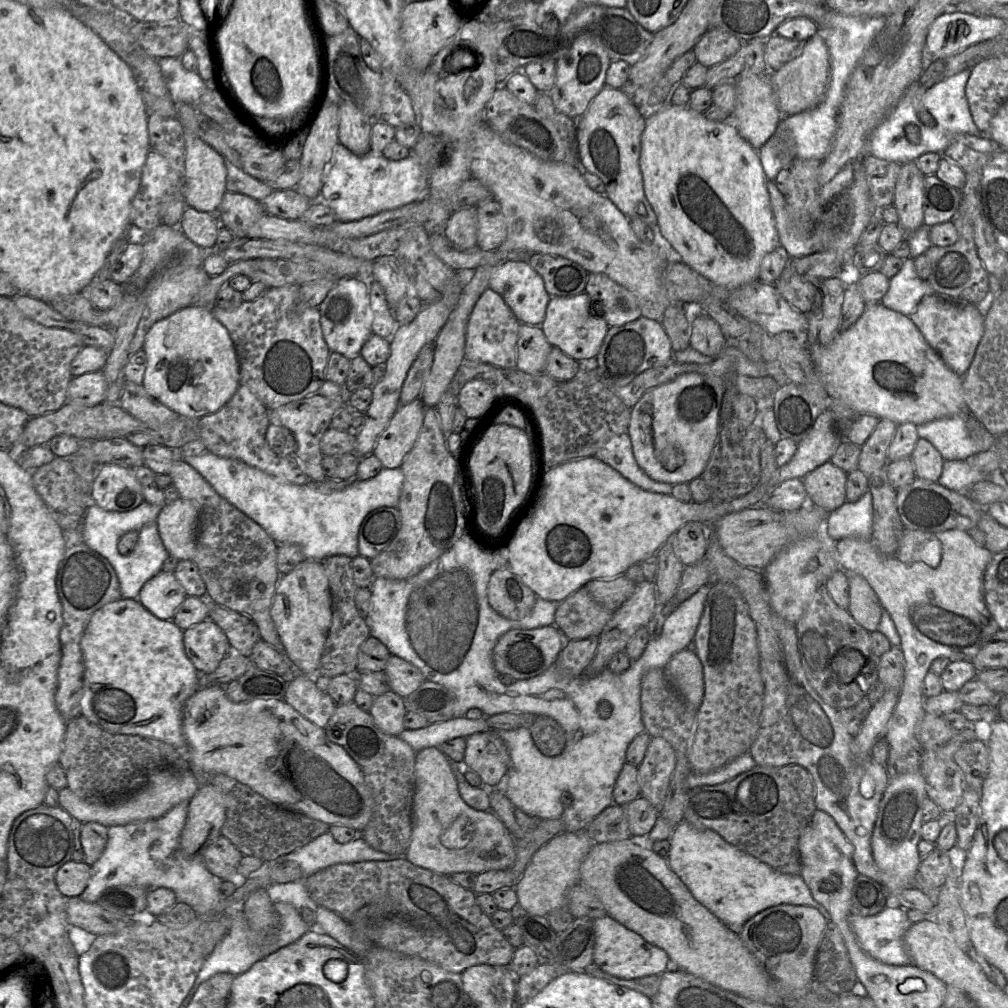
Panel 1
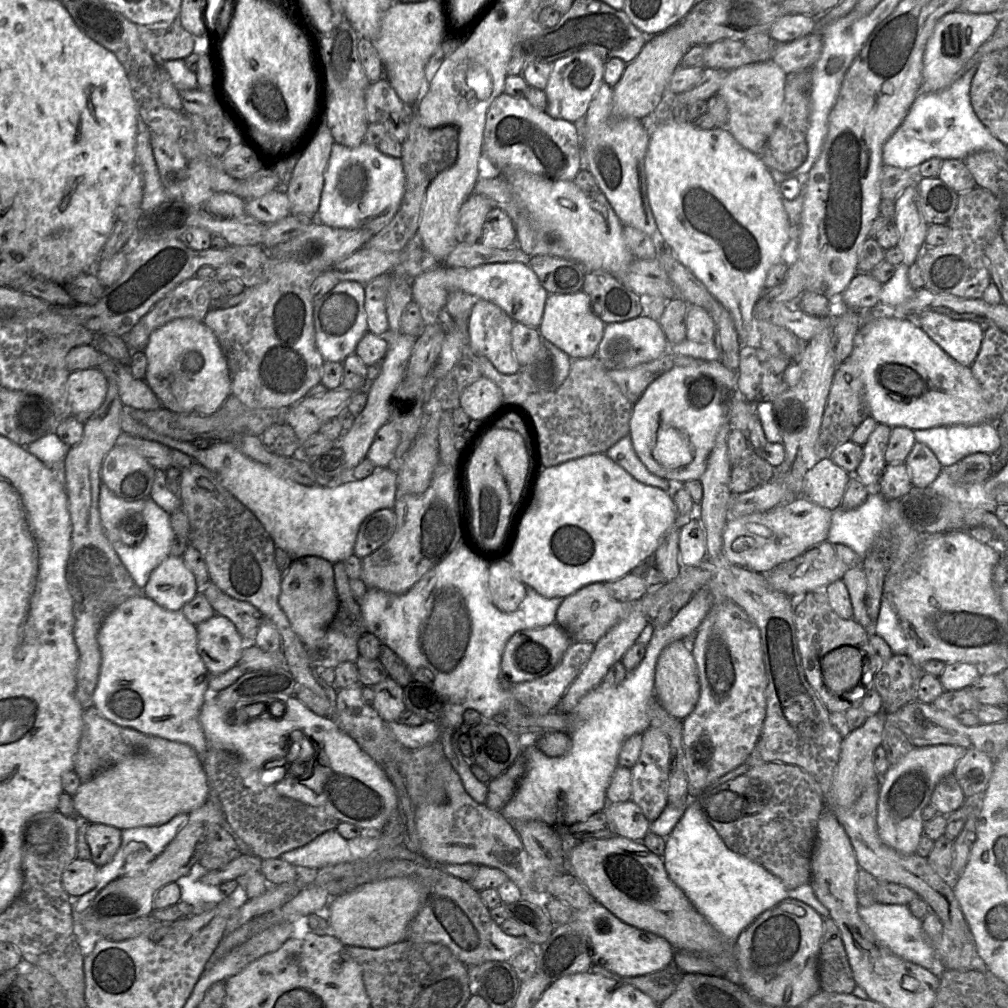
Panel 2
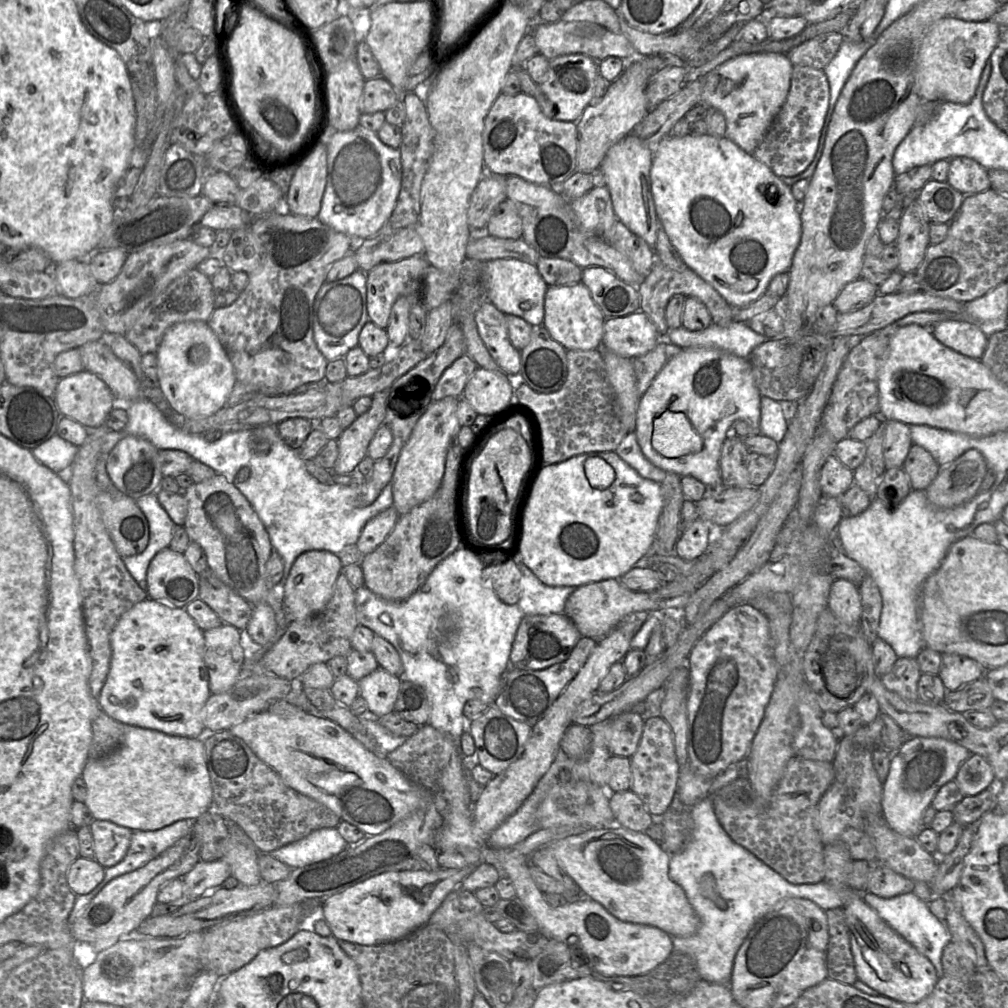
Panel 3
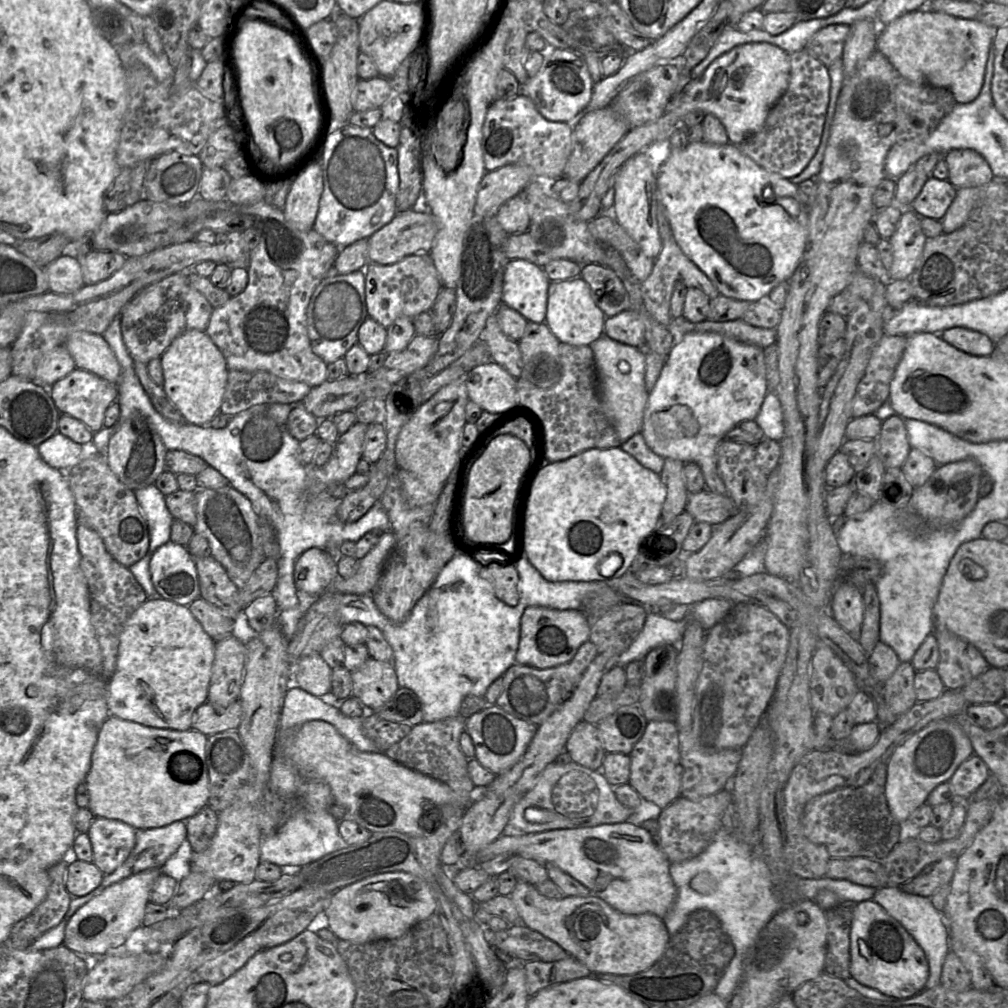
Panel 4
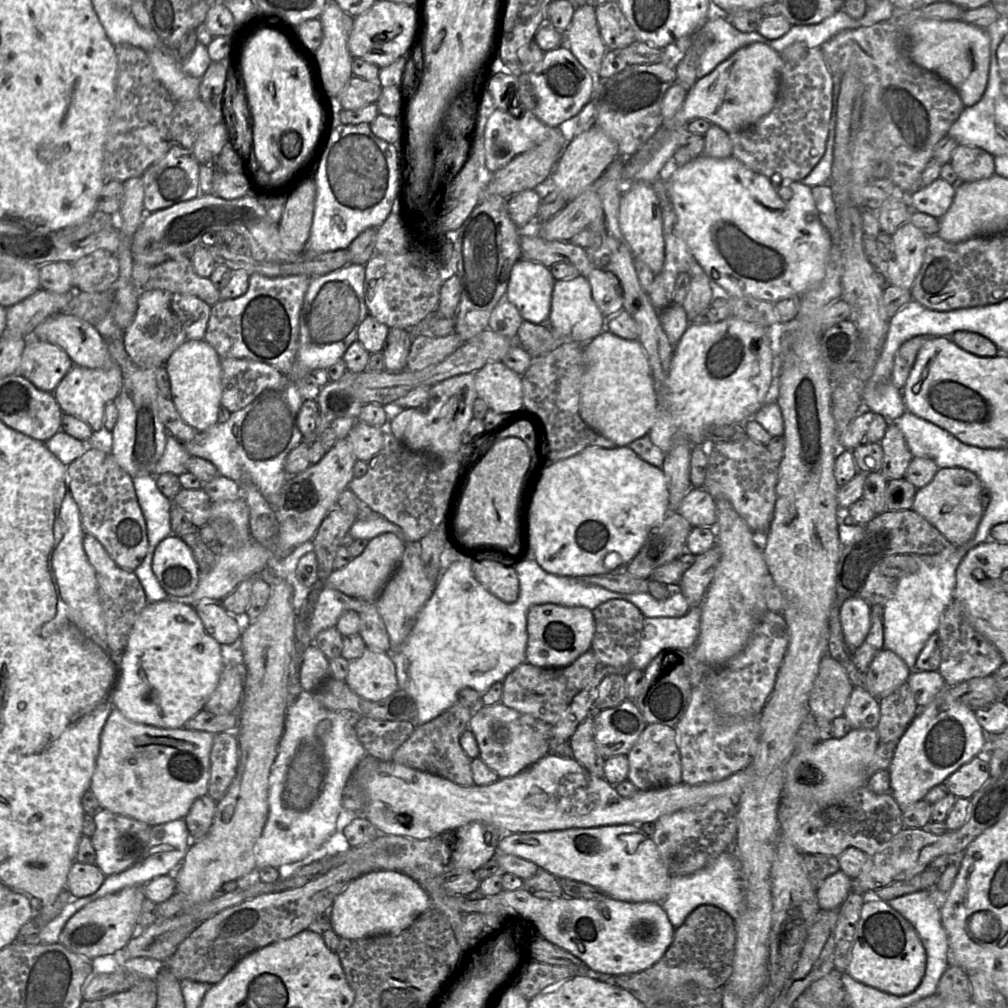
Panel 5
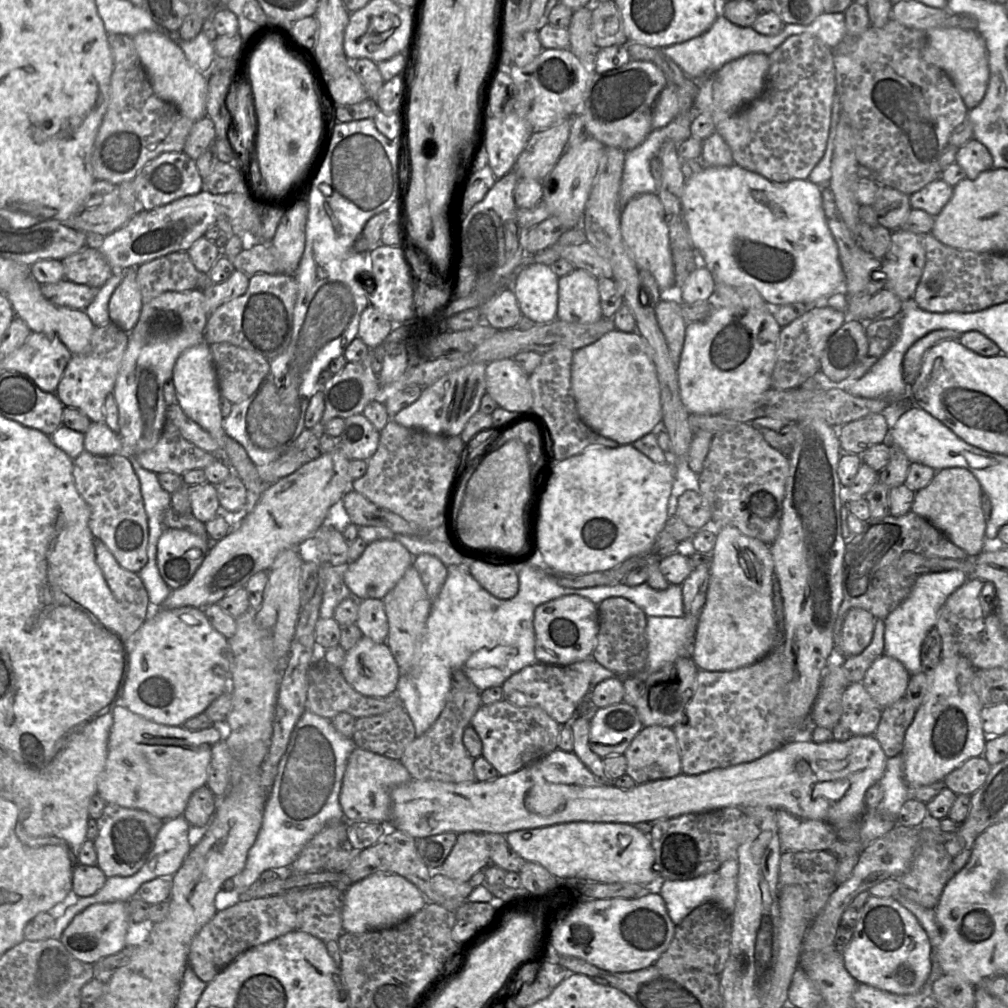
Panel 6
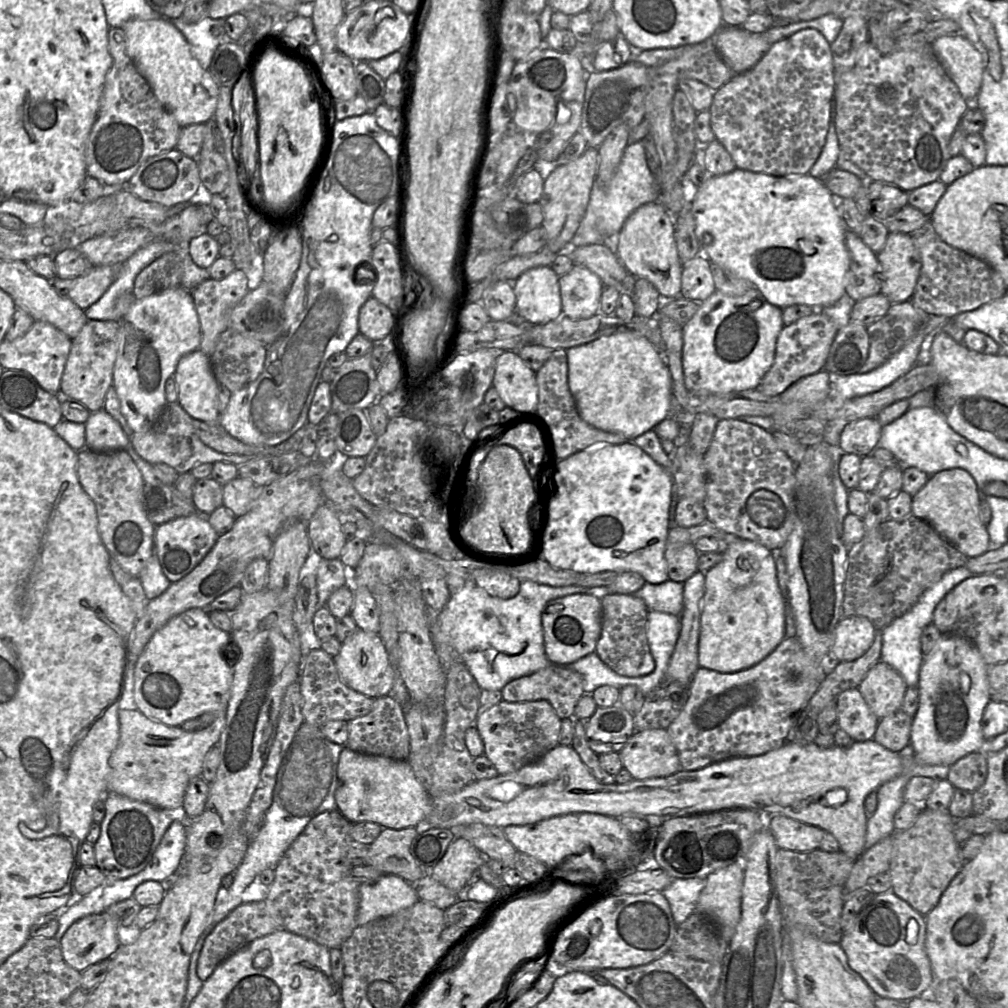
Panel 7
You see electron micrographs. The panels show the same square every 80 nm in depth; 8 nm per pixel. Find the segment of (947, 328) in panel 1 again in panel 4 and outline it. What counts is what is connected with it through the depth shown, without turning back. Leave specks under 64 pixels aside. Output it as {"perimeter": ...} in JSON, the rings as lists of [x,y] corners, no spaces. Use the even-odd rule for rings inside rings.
{"perimeter":[[[953,327],[939,334],[955,348],[974,356],[989,356],[995,350],[995,343],[985,334],[964,327]]]}

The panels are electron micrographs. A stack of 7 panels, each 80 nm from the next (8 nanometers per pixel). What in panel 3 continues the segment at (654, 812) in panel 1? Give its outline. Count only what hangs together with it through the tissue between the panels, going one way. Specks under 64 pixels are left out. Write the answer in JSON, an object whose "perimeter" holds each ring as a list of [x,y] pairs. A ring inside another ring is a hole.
{"perimeter":[[[633,791],[609,794],[609,804],[615,818],[615,825],[636,832],[644,832],[653,823],[651,814]]]}

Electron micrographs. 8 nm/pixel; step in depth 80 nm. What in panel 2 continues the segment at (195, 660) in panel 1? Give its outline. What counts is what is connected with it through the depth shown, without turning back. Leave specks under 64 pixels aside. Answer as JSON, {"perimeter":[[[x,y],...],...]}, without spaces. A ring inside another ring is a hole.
{"perimeter":[[[215,614],[196,626],[197,651],[210,676],[222,674],[239,662],[246,641],[234,624]]]}

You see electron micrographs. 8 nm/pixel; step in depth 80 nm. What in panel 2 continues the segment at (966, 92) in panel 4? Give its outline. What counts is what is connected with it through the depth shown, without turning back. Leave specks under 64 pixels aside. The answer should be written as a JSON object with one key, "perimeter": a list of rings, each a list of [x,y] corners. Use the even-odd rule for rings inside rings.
{"perimeter":[[[959,9],[945,14],[935,25],[929,37],[923,58],[923,79],[920,92],[934,93],[946,89],[962,76],[965,63],[995,32],[1000,22],[990,13],[974,14]]]}

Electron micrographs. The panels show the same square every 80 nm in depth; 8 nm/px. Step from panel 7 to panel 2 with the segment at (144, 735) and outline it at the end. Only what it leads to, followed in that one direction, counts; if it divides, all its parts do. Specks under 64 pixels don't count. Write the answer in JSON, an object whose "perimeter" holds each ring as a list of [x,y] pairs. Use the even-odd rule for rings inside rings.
{"perimeter":[[[145,736],[140,751],[81,783],[72,797],[78,818],[89,824],[105,824],[120,830],[158,826],[208,801],[210,787],[196,751],[184,743]]]}

